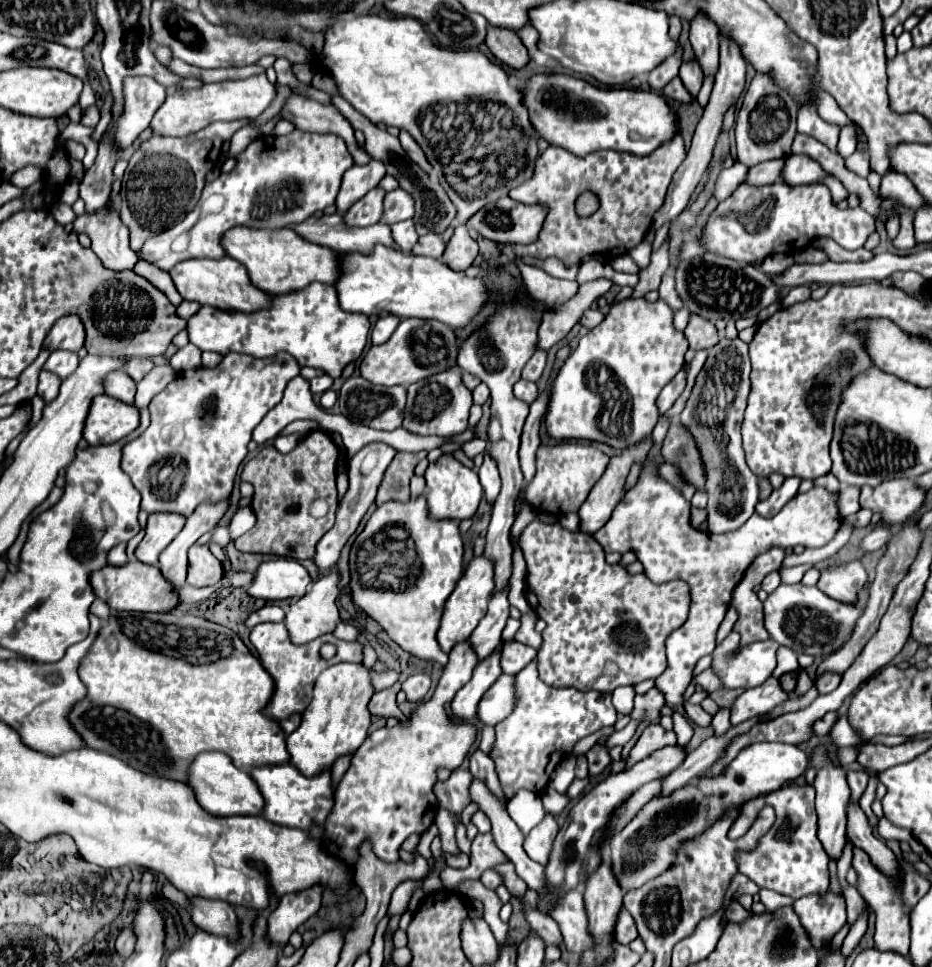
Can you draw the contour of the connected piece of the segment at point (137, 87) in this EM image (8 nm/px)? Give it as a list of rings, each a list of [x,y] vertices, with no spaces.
[[[128,77],[124,81],[124,113],[116,121],[114,139],[118,149],[126,149],[150,125],[156,109],[164,103],[166,89],[152,77]]]

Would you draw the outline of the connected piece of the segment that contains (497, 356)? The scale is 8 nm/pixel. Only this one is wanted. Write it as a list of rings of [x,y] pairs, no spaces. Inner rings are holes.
[[[532,303],[536,309],[524,309],[522,305],[500,305],[496,315],[492,317],[490,325],[476,331],[472,337],[468,337],[460,345],[458,353],[458,367],[464,371],[476,375],[482,383],[490,387],[492,395],[492,419],[488,427],[490,435],[490,445],[488,453],[498,463],[500,477],[502,477],[502,491],[494,501],[494,511],[492,511],[492,521],[488,527],[486,535],[486,549],[484,555],[494,559],[494,569],[496,569],[496,587],[492,592],[492,597],[496,591],[503,589],[512,575],[512,545],[510,545],[510,527],[514,523],[516,515],[516,499],[522,487],[522,473],[520,473],[520,463],[518,463],[518,447],[520,447],[520,433],[524,427],[524,421],[528,417],[528,403],[520,401],[512,393],[512,385],[520,379],[520,371],[532,357],[536,349],[536,331],[538,323],[542,317],[544,307],[540,303]]]

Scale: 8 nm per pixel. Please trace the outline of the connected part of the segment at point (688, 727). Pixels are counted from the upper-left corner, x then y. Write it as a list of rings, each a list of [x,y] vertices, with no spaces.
[[[672,713],[672,719],[674,719],[674,731],[678,735],[678,743],[686,745],[692,739],[692,735],[694,735],[692,723],[682,713]]]

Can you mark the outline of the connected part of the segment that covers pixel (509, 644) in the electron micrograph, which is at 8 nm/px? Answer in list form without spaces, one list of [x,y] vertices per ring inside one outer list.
[[[504,641],[500,647],[500,665],[502,665],[502,671],[508,675],[516,675],[534,657],[536,657],[536,649],[518,641]]]

